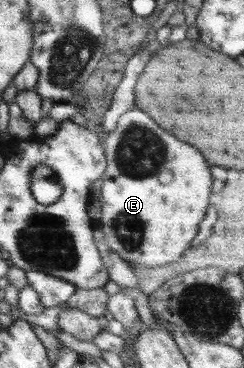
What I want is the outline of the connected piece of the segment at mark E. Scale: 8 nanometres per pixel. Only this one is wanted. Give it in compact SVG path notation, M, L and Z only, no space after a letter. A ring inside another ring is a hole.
M132 108L117 120L116 128L103 142L107 167L102 174L102 218L98 225L104 232L106 244L127 263L137 266L162 266L176 262L184 250L189 249L192 238L210 205L212 172L206 158L198 148L182 142L162 130L146 112Z

